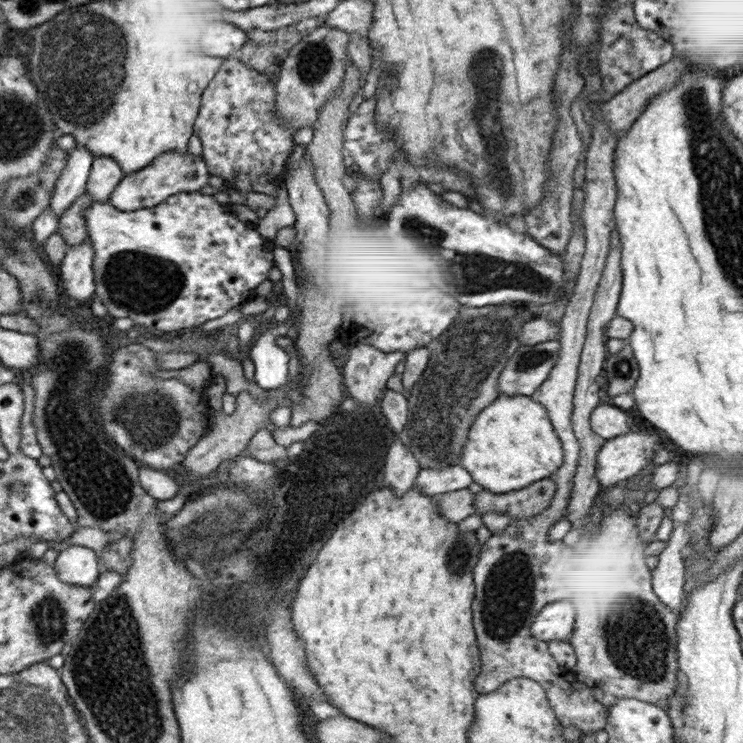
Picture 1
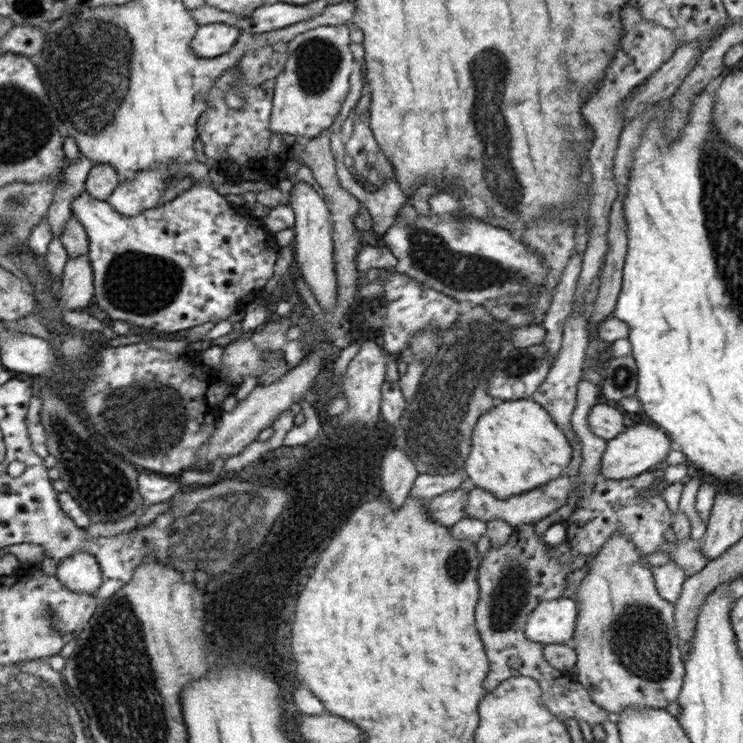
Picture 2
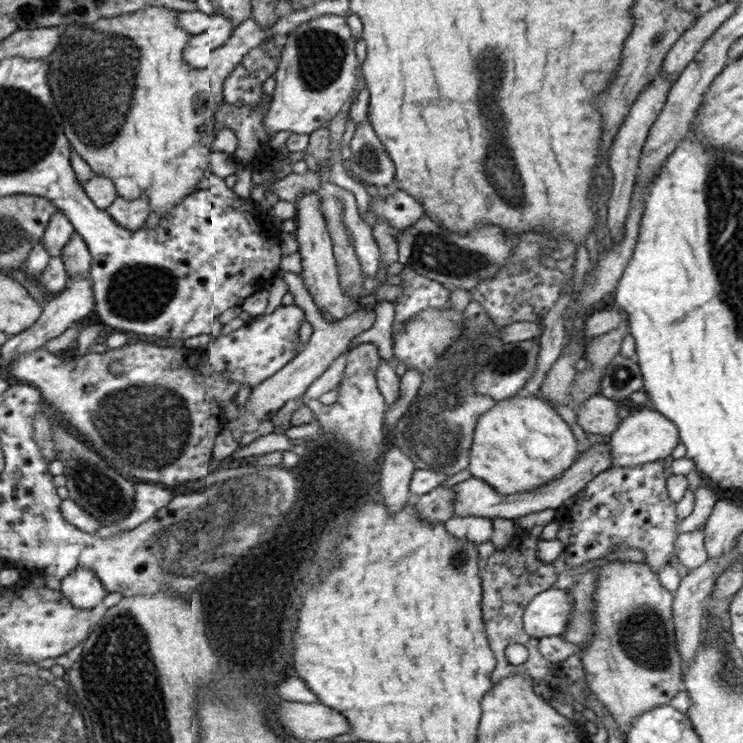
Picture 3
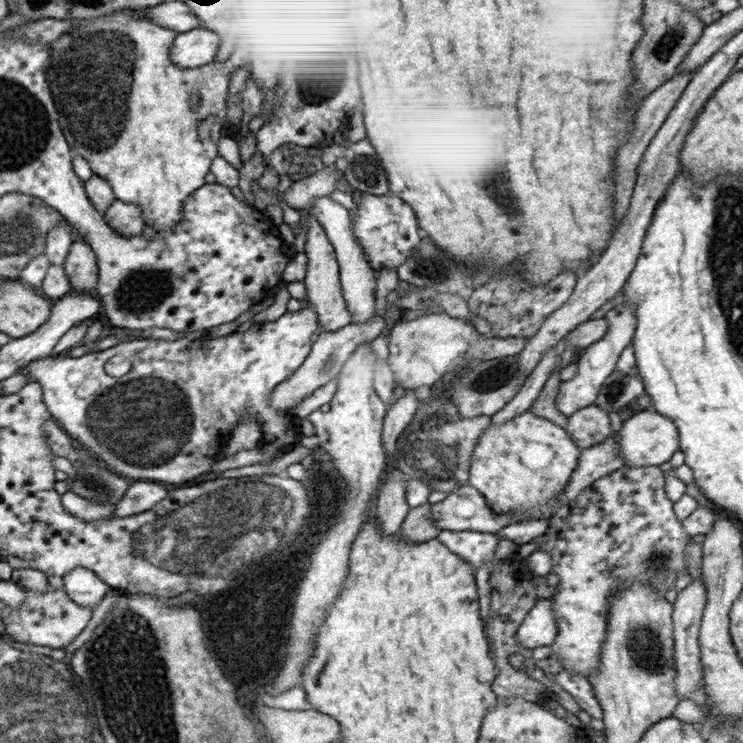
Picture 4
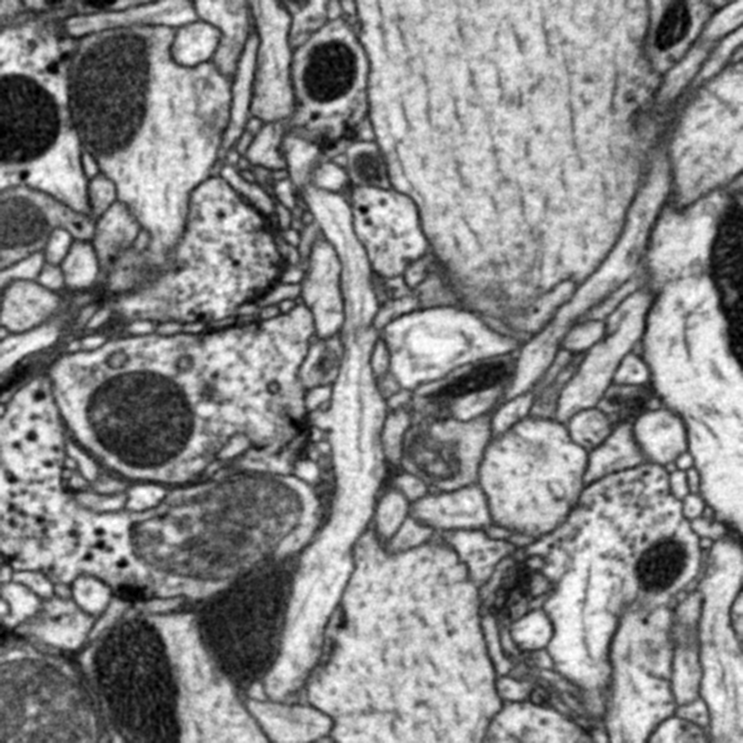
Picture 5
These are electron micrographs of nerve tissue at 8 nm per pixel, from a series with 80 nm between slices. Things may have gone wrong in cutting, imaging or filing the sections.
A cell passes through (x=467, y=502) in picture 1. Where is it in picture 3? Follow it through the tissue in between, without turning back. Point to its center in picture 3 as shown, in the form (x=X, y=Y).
(x=435, y=507)

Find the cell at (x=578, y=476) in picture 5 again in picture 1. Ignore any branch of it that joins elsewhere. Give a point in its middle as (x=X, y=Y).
(x=513, y=443)

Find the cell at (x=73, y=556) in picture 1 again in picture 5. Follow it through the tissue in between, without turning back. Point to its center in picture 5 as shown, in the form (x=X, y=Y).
(x=92, y=595)

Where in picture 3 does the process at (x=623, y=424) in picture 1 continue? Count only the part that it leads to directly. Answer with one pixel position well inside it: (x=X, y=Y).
(x=599, y=415)

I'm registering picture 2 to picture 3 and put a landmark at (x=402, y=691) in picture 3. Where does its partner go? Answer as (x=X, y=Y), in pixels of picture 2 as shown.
(x=402, y=699)

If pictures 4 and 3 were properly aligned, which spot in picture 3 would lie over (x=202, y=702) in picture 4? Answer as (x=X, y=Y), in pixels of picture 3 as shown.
(x=200, y=693)

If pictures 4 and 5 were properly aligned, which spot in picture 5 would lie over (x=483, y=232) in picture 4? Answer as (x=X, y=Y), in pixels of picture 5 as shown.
(x=488, y=229)

